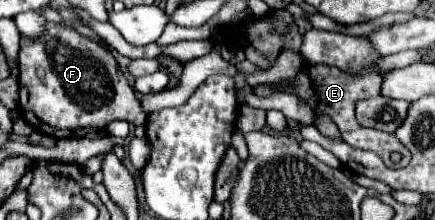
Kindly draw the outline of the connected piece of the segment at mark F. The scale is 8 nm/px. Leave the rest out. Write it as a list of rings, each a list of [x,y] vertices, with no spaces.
[[[50,22],[38,40],[22,40],[18,68],[20,94],[26,94],[20,102],[22,118],[44,134],[56,138],[80,138],[88,132],[104,130],[114,120],[126,120],[136,126],[146,120],[140,100],[134,90],[130,90],[116,58],[72,28]]]

